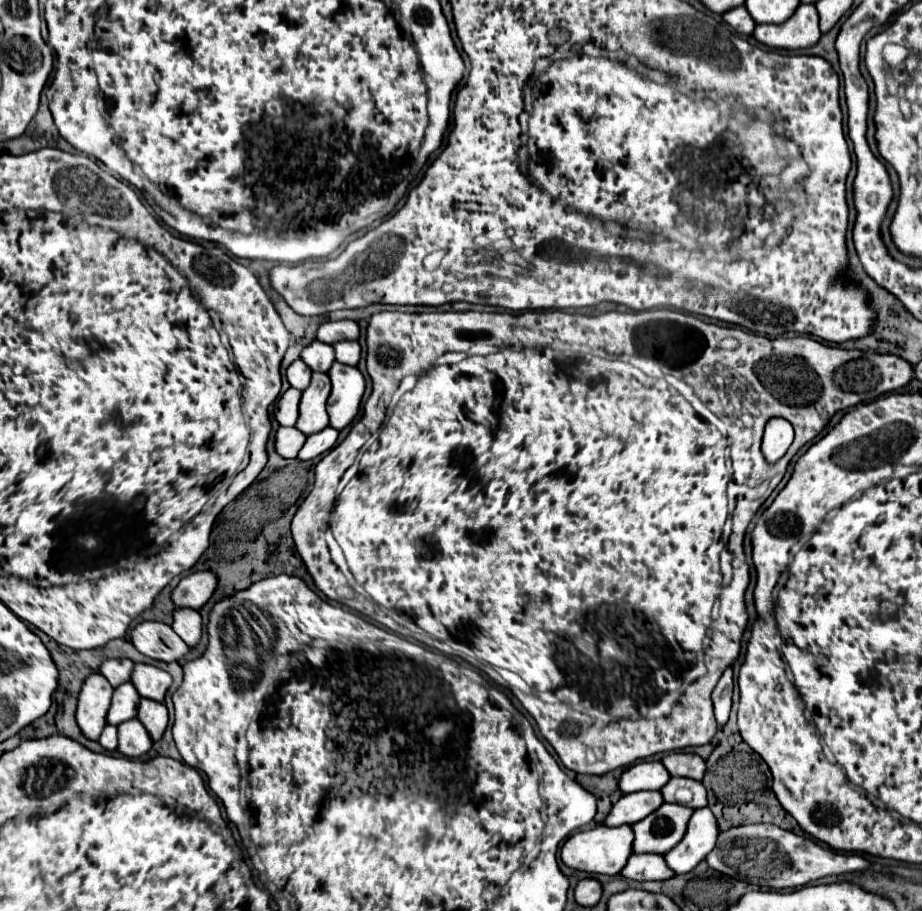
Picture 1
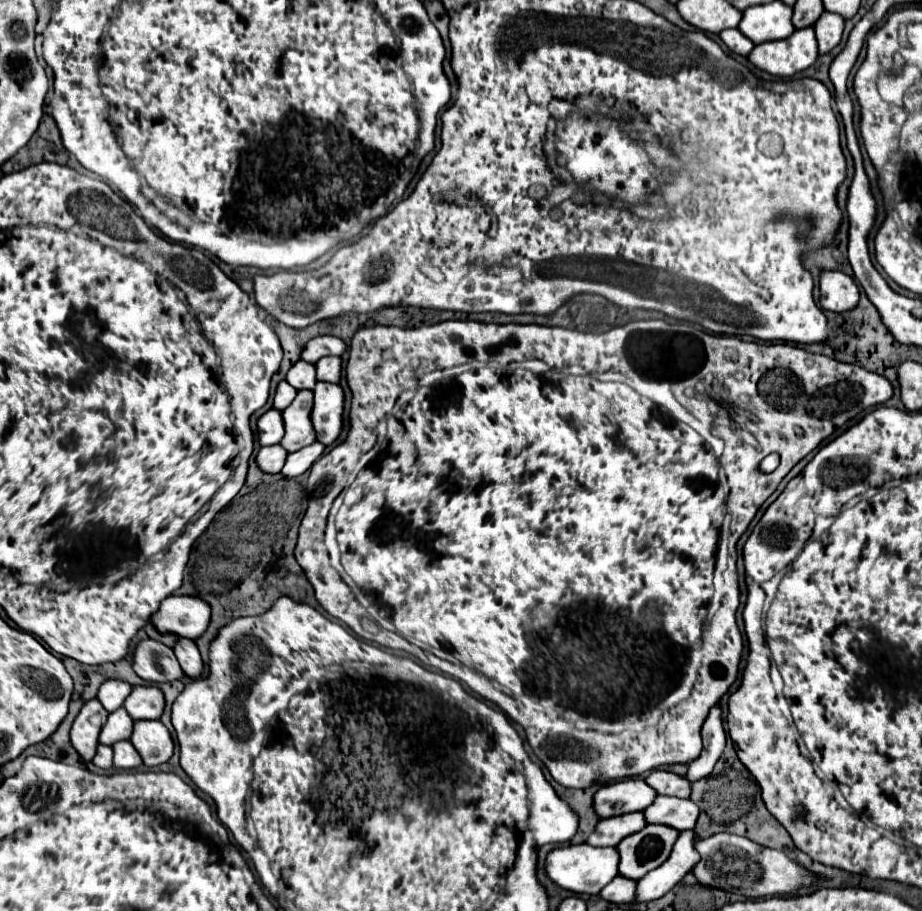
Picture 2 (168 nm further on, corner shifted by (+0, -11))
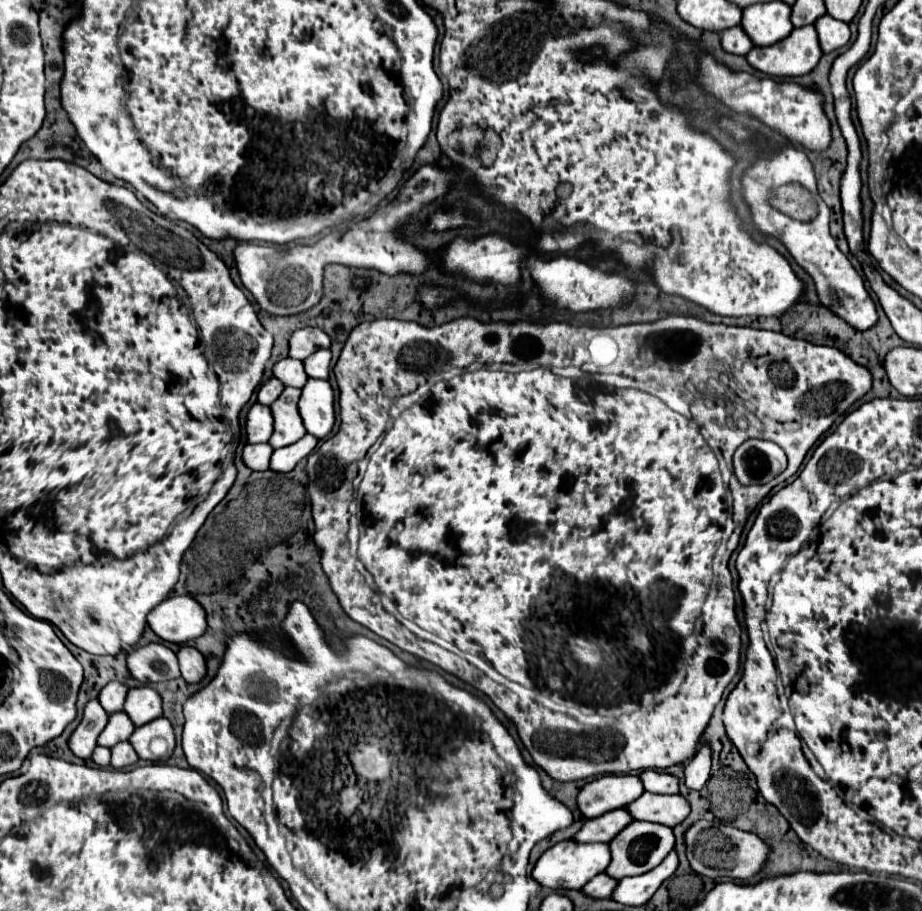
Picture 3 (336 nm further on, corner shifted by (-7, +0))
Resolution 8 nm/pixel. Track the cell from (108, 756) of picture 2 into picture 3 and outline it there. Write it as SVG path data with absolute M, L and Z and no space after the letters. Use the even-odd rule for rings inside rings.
M98 746L94 750L94 754L92 754L92 762L98 764L98 766L102 766L102 768L108 768L110 766L110 748Z

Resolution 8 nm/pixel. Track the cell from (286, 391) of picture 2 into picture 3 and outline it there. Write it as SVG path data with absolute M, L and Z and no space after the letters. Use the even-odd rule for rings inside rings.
M270 378L268 382L264 382L262 386L260 386L260 390L258 390L258 404L264 404L264 406L270 406L278 396L280 396L280 392L284 390L284 386L282 386L282 382L278 382L276 378Z

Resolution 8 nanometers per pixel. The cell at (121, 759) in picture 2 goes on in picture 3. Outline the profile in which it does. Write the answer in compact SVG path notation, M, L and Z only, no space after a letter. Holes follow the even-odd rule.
M120 742L112 748L112 760L110 760L112 768L126 768L126 766L136 764L136 760L138 760L138 756L128 742Z

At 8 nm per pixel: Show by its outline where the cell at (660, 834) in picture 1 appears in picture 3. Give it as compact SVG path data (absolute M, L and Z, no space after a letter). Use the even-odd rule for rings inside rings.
M630 822L612 842L610 842L610 854L612 860L606 868L606 874L610 878L622 880L626 876L638 876L646 874L648 870L656 868L668 852L674 848L674 834L672 828L662 826L662 824L652 824L652 822Z

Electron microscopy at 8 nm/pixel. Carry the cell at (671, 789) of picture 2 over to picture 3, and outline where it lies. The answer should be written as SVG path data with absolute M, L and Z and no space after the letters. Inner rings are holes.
M644 770L640 774L640 780L642 780L644 790L652 794L676 794L678 792L678 778L662 770Z

